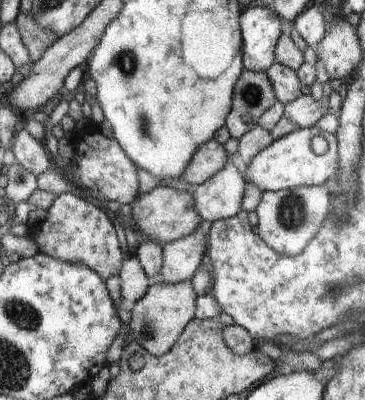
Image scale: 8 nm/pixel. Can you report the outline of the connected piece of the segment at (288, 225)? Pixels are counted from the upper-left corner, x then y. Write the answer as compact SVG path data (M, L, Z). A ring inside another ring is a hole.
M325 185L293 187L280 191L265 191L257 205L257 234L279 254L301 254L330 214L328 188Z

